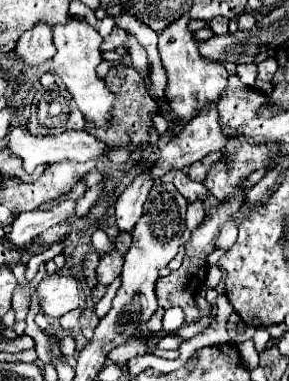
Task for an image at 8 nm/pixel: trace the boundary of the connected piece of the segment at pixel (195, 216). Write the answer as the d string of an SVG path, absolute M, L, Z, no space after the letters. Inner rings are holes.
M194 202L188 204L188 214L186 214L186 228L194 230L204 218L204 202Z

